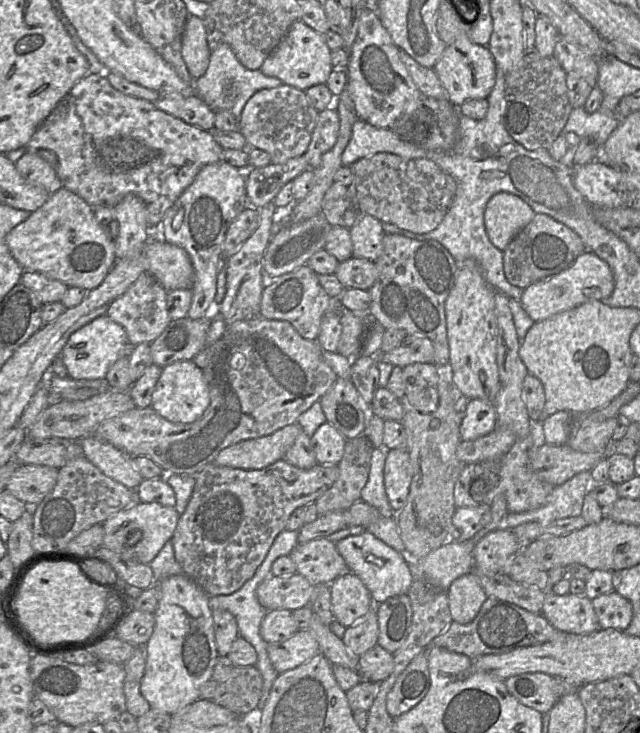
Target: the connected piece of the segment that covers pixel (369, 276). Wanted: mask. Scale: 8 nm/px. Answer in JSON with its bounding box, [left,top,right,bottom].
[334,256,378,291]

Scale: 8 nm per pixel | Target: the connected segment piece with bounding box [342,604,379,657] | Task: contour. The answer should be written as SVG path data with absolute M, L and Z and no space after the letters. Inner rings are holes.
M377 605L354 625L347 627L343 635L344 645L357 657L372 649L378 642Z

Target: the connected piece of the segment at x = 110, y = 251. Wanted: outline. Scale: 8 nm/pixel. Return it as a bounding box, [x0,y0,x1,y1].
[6,187,115,291]

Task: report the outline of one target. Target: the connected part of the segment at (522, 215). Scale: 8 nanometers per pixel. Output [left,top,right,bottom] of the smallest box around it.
[484,192,535,250]

